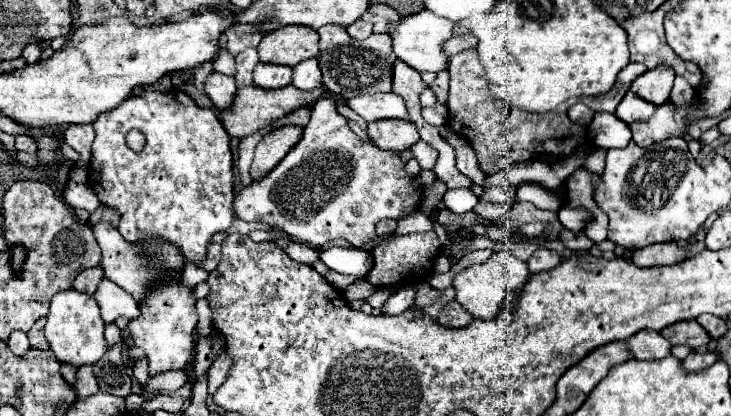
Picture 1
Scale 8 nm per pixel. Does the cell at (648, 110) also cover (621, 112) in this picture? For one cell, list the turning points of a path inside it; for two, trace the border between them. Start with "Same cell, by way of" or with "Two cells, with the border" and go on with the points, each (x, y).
Same cell, by way of (634, 108)

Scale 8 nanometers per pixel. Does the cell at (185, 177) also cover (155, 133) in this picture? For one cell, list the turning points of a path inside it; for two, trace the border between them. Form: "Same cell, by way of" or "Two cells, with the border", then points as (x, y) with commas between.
Same cell, by way of (189, 177)

